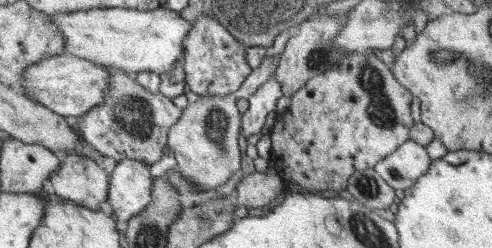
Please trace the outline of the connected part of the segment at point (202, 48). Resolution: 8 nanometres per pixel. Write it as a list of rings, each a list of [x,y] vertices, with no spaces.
[[[198,16],[193,29],[185,39],[185,57],[182,59],[187,85],[200,95],[228,95],[238,91],[255,69],[249,66],[245,56],[247,46],[234,35],[231,27],[226,27],[216,16]]]

